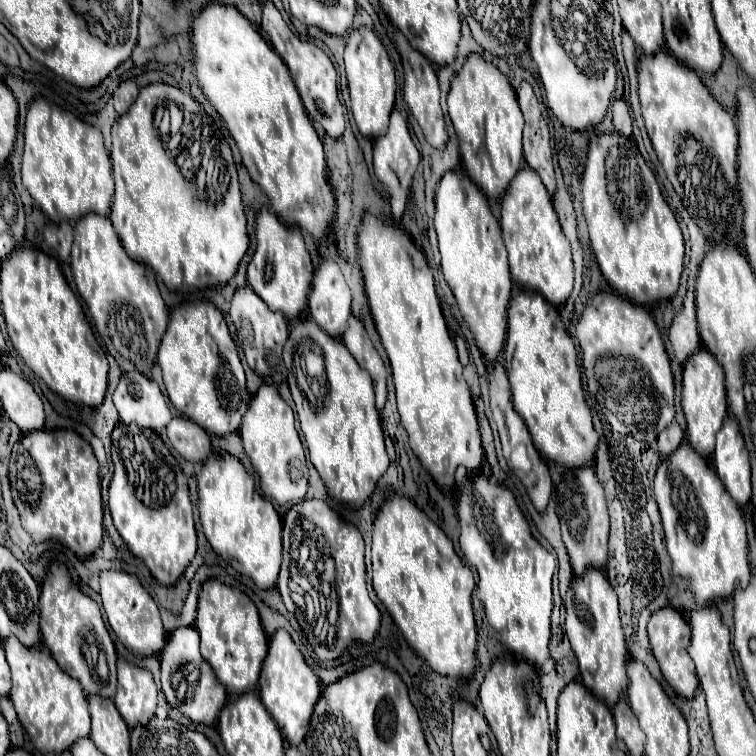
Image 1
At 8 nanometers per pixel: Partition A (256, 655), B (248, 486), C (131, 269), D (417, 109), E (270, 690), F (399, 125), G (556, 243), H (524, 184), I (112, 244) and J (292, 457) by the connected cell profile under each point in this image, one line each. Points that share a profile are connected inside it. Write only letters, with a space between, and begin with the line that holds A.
A
B
C I
D
E
F
G H
J

